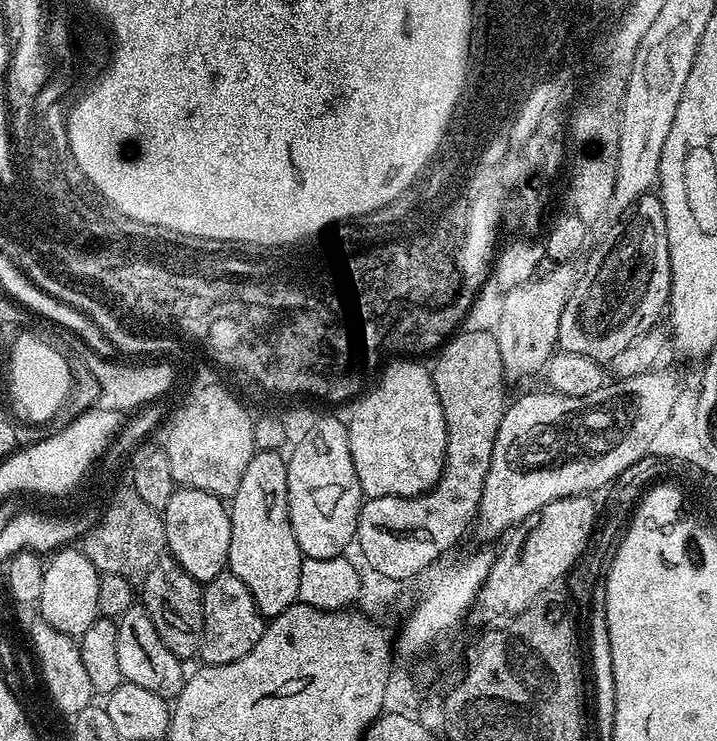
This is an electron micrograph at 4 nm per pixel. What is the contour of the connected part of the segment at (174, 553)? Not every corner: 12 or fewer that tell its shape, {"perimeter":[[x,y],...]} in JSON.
{"perimeter":[[177,487],[162,509],[167,551],[206,585],[225,575],[230,512]]}

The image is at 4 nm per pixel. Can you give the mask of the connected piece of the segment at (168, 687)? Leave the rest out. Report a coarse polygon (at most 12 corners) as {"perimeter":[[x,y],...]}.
{"perimeter":[[150,614],[119,617],[118,666],[125,681],[165,698],[184,685],[181,657]]}

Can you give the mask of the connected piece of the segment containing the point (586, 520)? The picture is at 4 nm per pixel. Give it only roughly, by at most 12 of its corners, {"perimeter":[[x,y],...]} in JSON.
{"perimeter":[[555,500],[495,553],[471,619],[495,625],[563,581],[597,527]]}

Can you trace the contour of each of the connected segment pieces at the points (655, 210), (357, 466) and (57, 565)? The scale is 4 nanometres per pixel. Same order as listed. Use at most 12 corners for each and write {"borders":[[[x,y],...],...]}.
{"borders":[[[659,195],[593,250],[559,347],[610,362],[672,289]],[[383,365],[347,417],[368,498],[438,482],[446,418],[431,371]],[[79,547],[43,565],[39,610],[78,638],[100,616],[101,573]]]}

